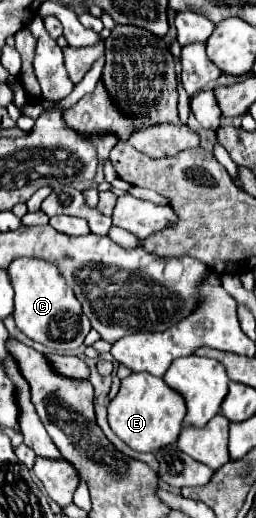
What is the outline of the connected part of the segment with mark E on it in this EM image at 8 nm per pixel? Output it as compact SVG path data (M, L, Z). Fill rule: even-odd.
M131 374L121 382L119 394L109 404L111 430L137 452L157 452L163 446L175 444L181 432L181 420L185 416L183 396L171 390L163 378L151 374Z

